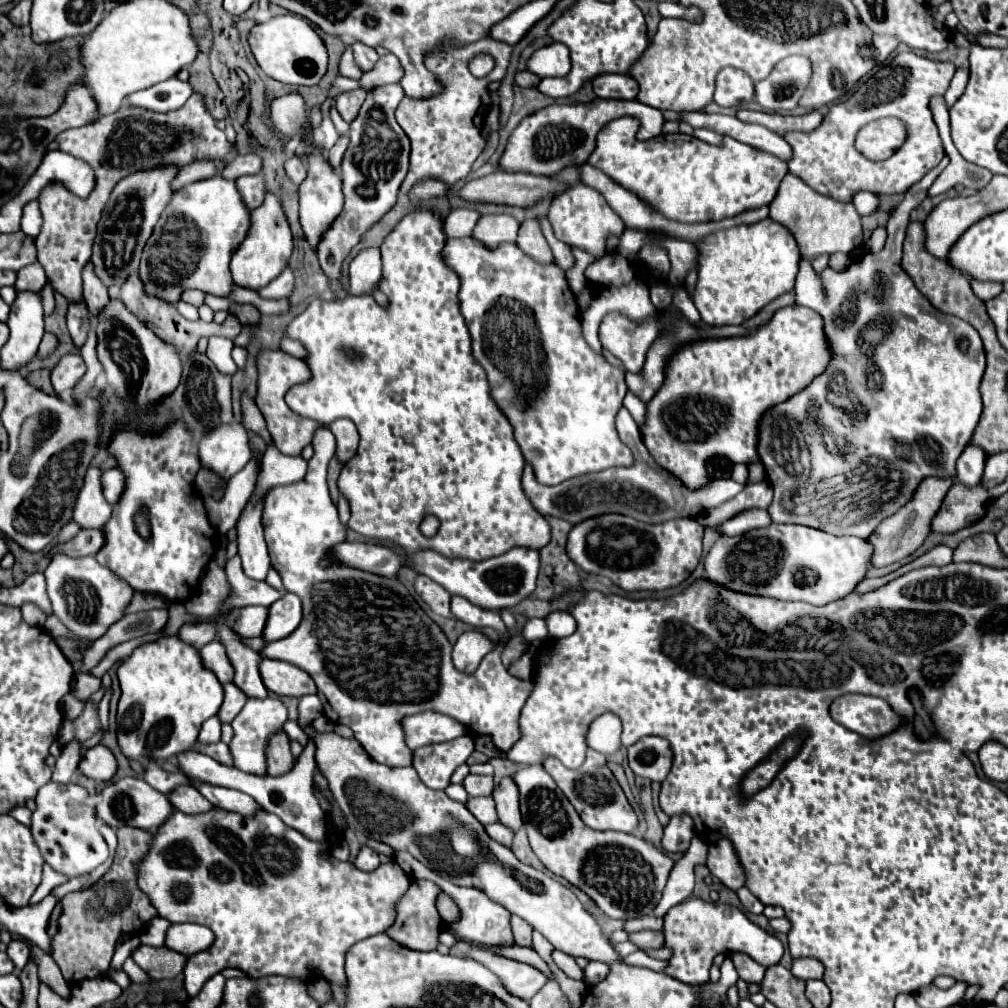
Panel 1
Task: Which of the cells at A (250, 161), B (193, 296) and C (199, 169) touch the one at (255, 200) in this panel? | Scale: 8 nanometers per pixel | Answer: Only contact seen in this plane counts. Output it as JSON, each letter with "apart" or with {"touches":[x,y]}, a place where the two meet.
{"A":{"touches":[246,175]},"B":"apart","C":"apart"}

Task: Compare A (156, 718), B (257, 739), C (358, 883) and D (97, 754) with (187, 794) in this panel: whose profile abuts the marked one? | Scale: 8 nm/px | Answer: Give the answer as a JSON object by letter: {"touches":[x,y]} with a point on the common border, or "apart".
{"A":"apart","B":"apart","C":{"touches":[194,813]},"D":"apart"}

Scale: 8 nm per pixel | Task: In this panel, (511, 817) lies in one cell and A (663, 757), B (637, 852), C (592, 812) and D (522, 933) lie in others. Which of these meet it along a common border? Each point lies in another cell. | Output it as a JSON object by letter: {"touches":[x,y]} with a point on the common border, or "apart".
{"A":"apart","B":{"touches":[518,800]},"C":"apart","D":"apart"}

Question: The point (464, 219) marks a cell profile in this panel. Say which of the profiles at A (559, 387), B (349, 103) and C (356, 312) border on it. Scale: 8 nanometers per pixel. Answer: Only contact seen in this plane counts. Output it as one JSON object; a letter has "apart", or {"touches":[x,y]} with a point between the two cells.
{"A":{"touches":[458,237]},"B":"apart","C":{"touches":[443,230]}}

